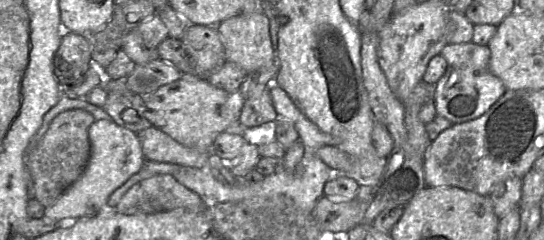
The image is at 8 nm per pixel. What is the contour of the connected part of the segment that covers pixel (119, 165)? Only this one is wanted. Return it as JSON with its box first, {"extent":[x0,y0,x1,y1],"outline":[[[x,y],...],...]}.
{"extent":[44,120,145,223],"outline":[[[95,120],[89,128],[90,158],[80,177],[49,207],[44,218],[57,223],[69,223],[93,217],[109,209],[110,195],[131,176],[138,173],[145,156],[136,133],[118,125],[113,120]]]}

